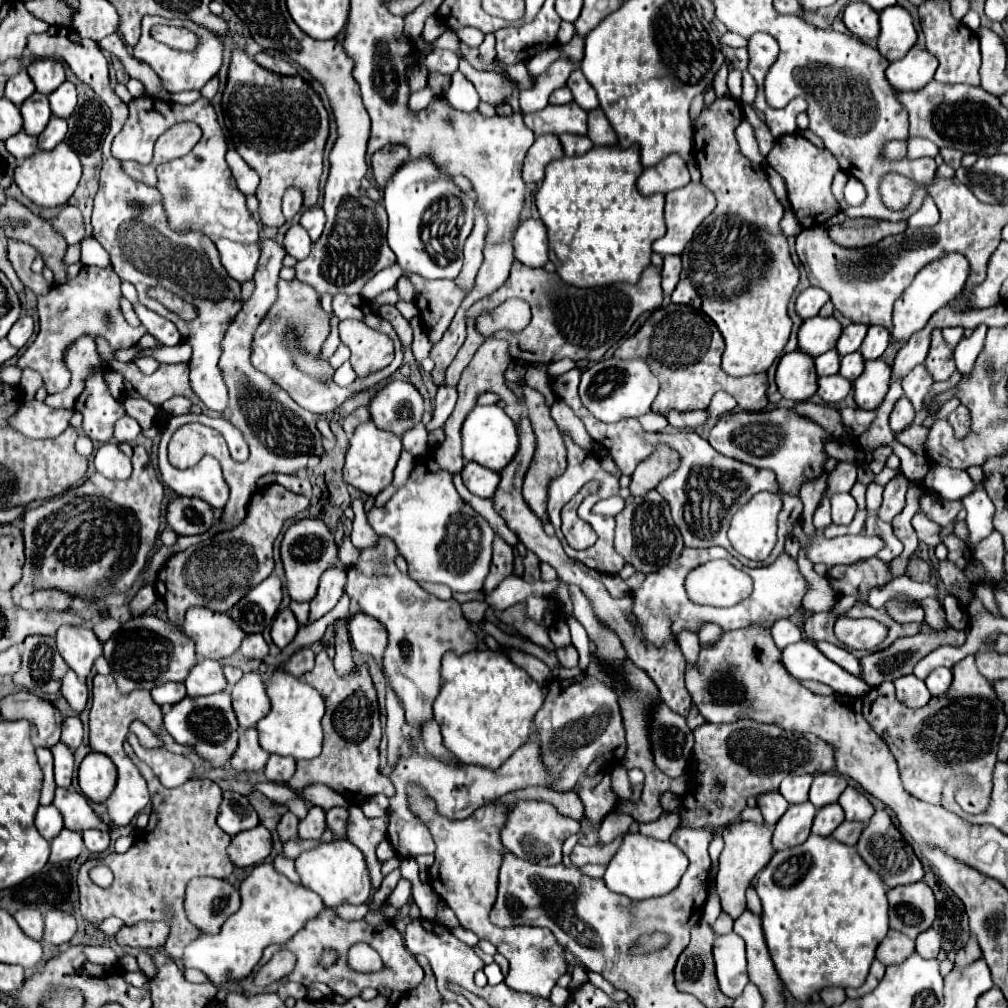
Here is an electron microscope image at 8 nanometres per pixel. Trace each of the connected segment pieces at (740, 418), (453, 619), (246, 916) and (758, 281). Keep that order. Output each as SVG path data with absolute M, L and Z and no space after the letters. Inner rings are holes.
M781 407L755 413L727 413L709 433L709 445L713 445L721 455L759 469L771 469L777 475L779 487L789 495L797 495L801 479L809 479L809 475L823 471L823 463L827 459L823 445L827 441L831 441L831 437L817 423Z
M379 537L375 547L363 547L357 549L359 557L357 561L347 567L347 587L345 593L355 599L361 607L363 613L375 617L379 623L383 623L389 631L389 647L385 651L385 671L389 675L389 681L393 681L393 689L399 695L399 699L403 701L403 709L405 709L405 717L407 723L411 727L411 735L417 741L419 739L419 729L421 723L425 723L427 719L433 717L433 701L437 699L443 679L441 679L441 657L447 651L453 653L469 653L477 647L477 635L473 631L473 627L469 625L469 621L465 619L465 615L461 613L461 605L455 599L449 601L441 601L435 595L427 593L419 583L415 583L413 579L409 579L409 575L401 573L395 565L395 557L399 555L397 545L393 543L393 539L389 537ZM379 557L385 557L385 565L381 565Z
M271 863L257 865L249 877L243 879L239 893L241 907L223 923L221 931L217 935L201 933L185 947L183 953L183 967L203 971L215 985L223 985L229 979L237 981L247 977L253 965L259 963L267 945L283 945L305 925L307 919L323 909L321 897L317 893L291 883L285 875L279 875Z
M731 97L715 99L713 105L703 109L701 117L695 121L693 153L701 169L701 183L713 191L713 195L717 197L717 207L709 215L709 219L705 219L695 229L691 243L681 253L683 259L681 281L677 283L671 295L673 303L691 305L715 321L725 339L723 371L731 377L765 373L773 365L773 361L781 355L793 327L793 321L787 313L787 305L799 283L799 271L793 265L787 237L779 227L779 221L783 219L783 207L775 197L765 171L753 165L739 151L735 139L735 127L741 121L743 121L741 103Z

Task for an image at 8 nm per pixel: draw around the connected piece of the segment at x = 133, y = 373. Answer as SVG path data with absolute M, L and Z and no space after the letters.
M93 337L93 341L97 343L97 353L101 355L101 361L105 363L107 371L117 371L117 373L123 375L123 385L125 385L125 395L127 397L141 397L141 399L147 399L153 405L163 405L167 399L171 399L171 395L187 395L191 401L197 399L191 393L191 387L189 387L189 367L187 365L161 365L153 375L147 377L139 371L139 367L135 363L117 361L115 349L103 337Z

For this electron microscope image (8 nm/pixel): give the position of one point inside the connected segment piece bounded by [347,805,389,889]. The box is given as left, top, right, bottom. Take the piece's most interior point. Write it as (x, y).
(366, 833)

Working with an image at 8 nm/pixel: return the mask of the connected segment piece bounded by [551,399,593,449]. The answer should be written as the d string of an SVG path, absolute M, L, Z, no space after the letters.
M557 399L551 407L551 417L555 419L559 431L569 431L569 435L573 435L573 439L577 439L577 443L581 443L581 447L591 449L593 447L593 439L589 437L589 433L585 431L585 425L581 423L581 419L573 413L571 407L567 407L561 399Z

